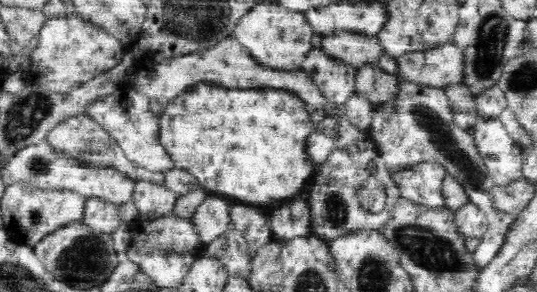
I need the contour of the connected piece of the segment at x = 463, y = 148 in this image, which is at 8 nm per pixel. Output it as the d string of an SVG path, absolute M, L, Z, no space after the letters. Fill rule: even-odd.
M401 81L399 100L399 112L395 112L389 106L376 108L374 124L368 133L372 136L378 157L394 176L412 172L414 168L426 164L425 162L437 162L446 169L449 175L458 179L466 189L466 193L469 194L471 203L484 209L489 217L488 232L471 254L476 268L484 268L496 257L498 250L502 247L504 234L510 226L512 216L496 213L494 207L490 205L488 192L493 183L484 167L482 158L478 155L472 133L454 123L443 88ZM374 138L382 138L382 140L374 140Z

